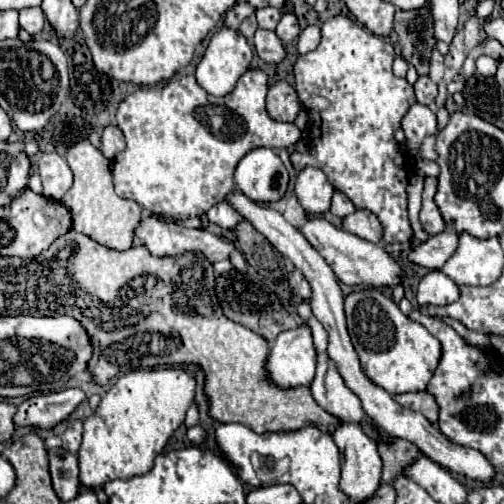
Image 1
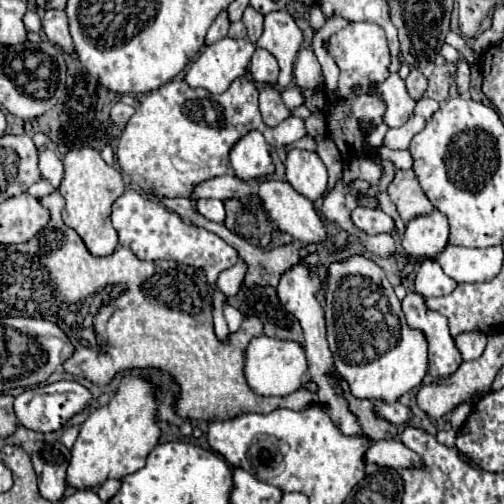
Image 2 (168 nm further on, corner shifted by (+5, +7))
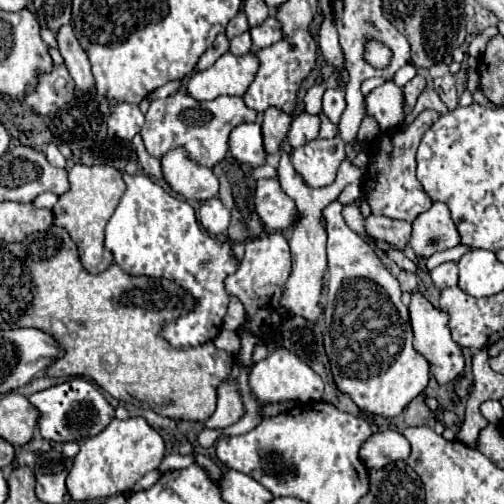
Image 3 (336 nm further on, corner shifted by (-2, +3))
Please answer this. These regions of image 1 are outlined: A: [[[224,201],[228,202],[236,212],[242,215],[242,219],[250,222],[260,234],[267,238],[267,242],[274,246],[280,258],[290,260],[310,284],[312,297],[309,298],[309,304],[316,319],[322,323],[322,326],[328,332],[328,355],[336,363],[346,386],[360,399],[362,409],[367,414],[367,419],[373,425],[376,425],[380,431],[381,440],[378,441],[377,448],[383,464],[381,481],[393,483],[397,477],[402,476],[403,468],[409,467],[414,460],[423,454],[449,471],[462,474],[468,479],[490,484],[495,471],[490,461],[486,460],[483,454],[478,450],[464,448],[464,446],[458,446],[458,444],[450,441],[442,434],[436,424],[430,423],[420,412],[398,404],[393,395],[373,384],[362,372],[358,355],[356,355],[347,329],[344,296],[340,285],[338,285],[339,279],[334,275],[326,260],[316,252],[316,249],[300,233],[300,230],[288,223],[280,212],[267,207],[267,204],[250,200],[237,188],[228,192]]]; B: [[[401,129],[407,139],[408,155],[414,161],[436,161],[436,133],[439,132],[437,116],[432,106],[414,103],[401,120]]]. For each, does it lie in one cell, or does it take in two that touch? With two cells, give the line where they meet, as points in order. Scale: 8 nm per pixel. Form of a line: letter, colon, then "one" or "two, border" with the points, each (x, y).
A: two, border (380, 432), (382, 431), (388, 435), (410, 441), (421, 454)
B: two, border (435, 135), (429, 134), (421, 141), (418, 149), (418, 154), (421, 158)

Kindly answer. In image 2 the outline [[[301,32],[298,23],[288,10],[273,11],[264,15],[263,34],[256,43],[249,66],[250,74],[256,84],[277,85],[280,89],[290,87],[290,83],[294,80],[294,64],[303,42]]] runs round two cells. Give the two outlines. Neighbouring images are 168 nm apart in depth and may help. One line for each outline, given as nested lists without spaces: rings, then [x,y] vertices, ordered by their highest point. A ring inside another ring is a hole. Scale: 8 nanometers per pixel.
[[[288,10],[273,11],[264,15],[264,30],[256,48],[270,51],[277,59],[280,68],[277,86],[280,89],[290,87],[294,80],[294,64],[303,42],[301,32]]]
[[[255,48],[255,52],[253,52],[250,61],[249,70],[253,81],[259,86],[264,84],[276,86],[278,84],[280,68],[277,59],[270,51]]]

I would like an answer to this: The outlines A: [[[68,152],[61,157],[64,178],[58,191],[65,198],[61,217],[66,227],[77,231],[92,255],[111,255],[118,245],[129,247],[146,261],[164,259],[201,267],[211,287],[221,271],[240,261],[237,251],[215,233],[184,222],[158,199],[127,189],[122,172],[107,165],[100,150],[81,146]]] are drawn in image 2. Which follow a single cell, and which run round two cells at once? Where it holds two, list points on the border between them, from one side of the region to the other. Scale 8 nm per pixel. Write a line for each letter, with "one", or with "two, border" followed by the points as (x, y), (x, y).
A: two, border (126, 188), (112, 204), (110, 212), (112, 227), (116, 231), (119, 244)

